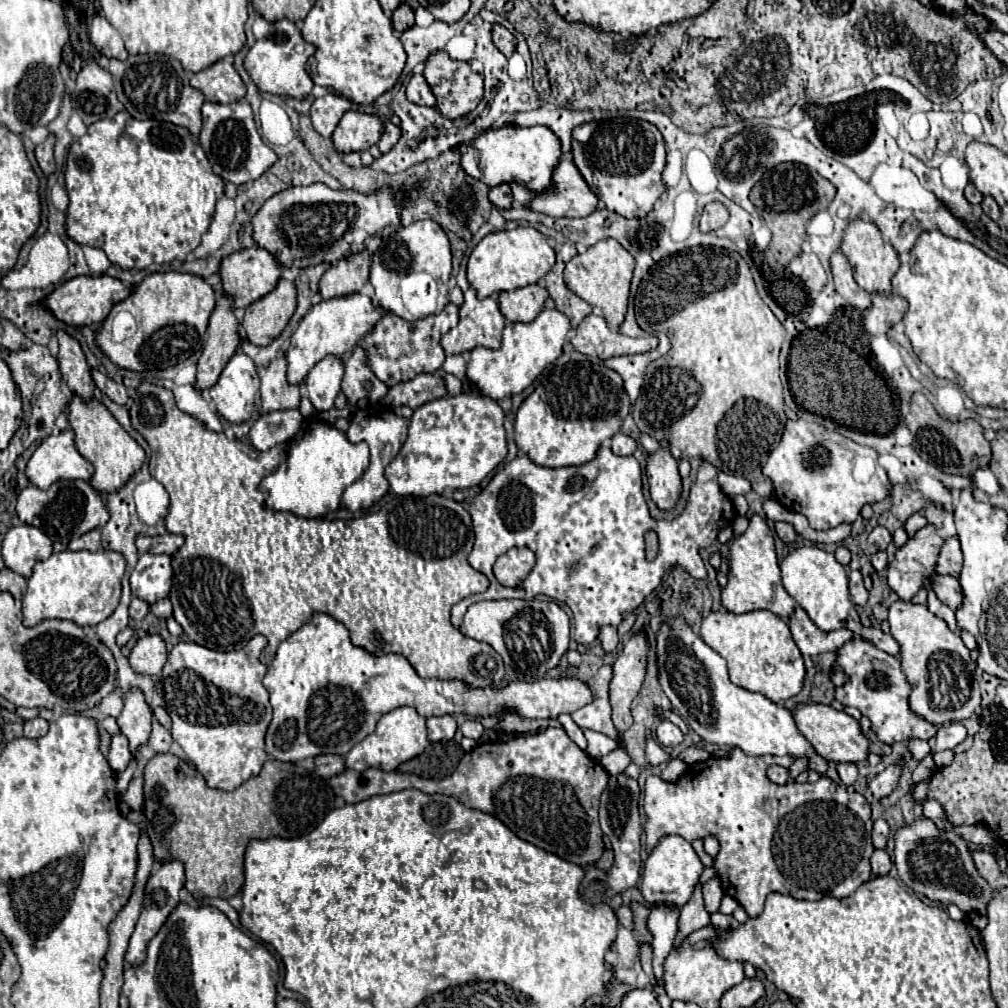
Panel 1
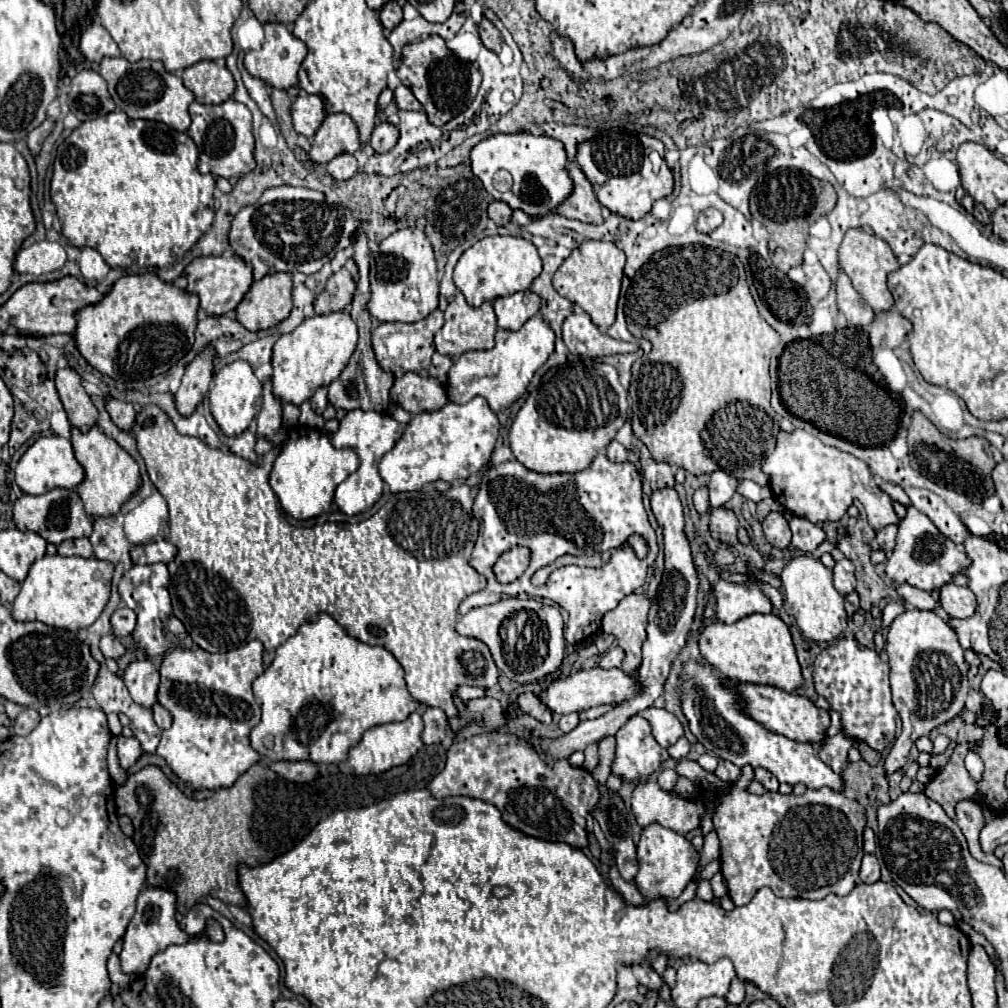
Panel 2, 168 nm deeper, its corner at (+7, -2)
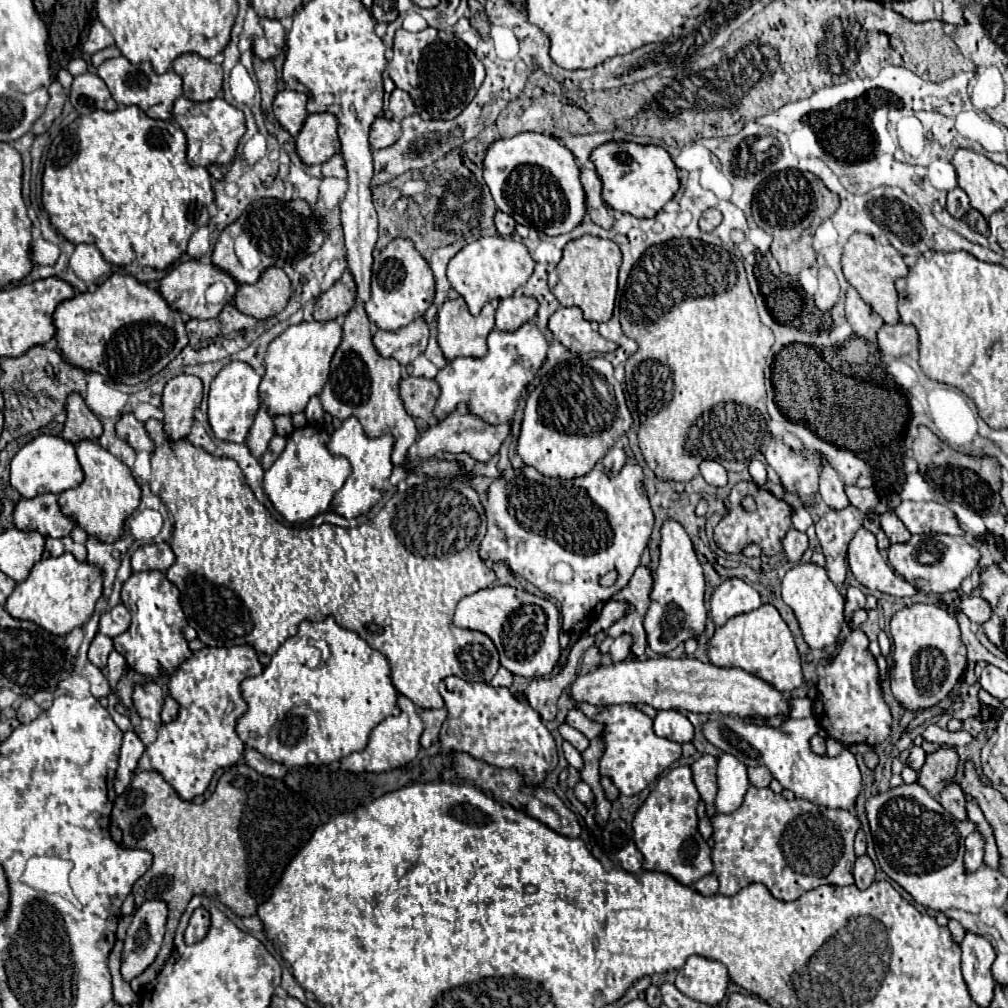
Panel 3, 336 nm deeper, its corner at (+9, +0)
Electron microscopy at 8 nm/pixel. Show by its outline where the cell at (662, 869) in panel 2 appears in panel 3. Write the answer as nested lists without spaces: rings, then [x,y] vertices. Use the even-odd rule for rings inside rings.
[[[687,765],[673,767],[659,777],[657,785],[633,819],[633,839],[637,849],[645,857],[645,871],[667,873],[681,885],[693,885],[697,879],[713,873],[711,849],[697,831],[697,803],[699,793]]]

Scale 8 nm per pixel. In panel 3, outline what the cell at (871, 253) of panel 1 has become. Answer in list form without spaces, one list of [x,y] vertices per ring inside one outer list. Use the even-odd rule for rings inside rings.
[[[855,233],[849,237],[849,241],[843,247],[841,255],[841,267],[843,275],[849,285],[857,289],[861,299],[885,321],[885,323],[899,323],[897,313],[897,291],[895,291],[895,279],[907,275],[909,267],[903,263],[903,257],[897,253],[893,245],[881,245],[873,237],[865,233]]]

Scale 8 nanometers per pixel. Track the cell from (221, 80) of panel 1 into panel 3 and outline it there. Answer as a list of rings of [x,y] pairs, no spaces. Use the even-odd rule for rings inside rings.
[[[181,55],[173,71],[183,79],[183,95],[191,101],[211,101],[223,91],[223,67],[199,55]]]

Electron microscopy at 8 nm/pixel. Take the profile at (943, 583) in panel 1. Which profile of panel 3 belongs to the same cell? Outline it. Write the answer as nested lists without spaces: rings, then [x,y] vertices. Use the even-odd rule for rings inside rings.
[[[977,595],[959,597],[959,611],[965,613],[969,617],[969,621],[973,621],[977,625],[987,621],[991,615],[991,607],[987,607],[987,601],[977,597]]]

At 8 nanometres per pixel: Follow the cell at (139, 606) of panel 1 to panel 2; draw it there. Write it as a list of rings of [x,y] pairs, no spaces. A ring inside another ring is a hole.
[[[121,607],[111,615],[111,633],[115,637],[127,637],[135,629],[135,613],[129,607]]]

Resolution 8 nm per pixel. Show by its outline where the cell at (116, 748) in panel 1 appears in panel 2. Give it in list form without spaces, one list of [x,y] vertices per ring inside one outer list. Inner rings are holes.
[[[119,735],[117,737],[117,755],[119,755],[119,763],[123,769],[129,769],[131,765],[135,765],[135,761],[143,755],[141,743],[135,737],[125,737]]]

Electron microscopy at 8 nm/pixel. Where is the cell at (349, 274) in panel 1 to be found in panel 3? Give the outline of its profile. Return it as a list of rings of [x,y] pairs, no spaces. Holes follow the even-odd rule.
[[[349,269],[343,271],[341,279],[335,281],[315,303],[313,317],[317,321],[331,321],[341,315],[347,315],[347,311],[355,303],[355,281]]]

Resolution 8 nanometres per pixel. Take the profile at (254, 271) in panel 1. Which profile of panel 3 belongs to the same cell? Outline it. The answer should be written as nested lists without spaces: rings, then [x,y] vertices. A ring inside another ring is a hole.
[[[191,259],[191,261],[185,261],[185,263],[179,263],[177,267],[173,267],[163,279],[161,279],[161,285],[159,285],[159,293],[165,297],[165,301],[169,303],[169,307],[181,311],[181,313],[187,313],[189,317],[195,317],[195,319],[211,319],[219,313],[219,305],[211,305],[205,301],[205,291],[217,283],[217,281],[223,281],[227,285],[227,301],[231,301],[235,297],[235,291],[239,287],[239,283],[223,269],[219,269],[217,265],[213,263],[203,263],[203,261],[197,261],[197,259]]]

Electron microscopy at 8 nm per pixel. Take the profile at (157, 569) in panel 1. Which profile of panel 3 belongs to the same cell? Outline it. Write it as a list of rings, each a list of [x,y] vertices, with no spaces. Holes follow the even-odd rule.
[[[161,571],[131,573],[123,583],[121,601],[131,613],[131,625],[125,633],[113,639],[115,649],[125,657],[127,665],[143,675],[157,677],[175,671],[179,663],[191,657],[187,641],[181,637],[187,619],[179,603],[179,589]]]

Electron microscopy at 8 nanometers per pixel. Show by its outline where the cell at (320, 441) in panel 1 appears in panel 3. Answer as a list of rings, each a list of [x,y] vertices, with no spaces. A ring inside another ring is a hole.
[[[307,425],[303,429],[295,429],[287,437],[287,445],[279,459],[271,465],[269,471],[265,471],[263,477],[263,489],[269,495],[273,507],[289,521],[307,521],[313,519],[319,513],[325,513],[329,509],[329,503],[343,487],[347,475],[351,475],[351,465],[345,457],[331,455],[327,449],[329,433],[323,427]]]

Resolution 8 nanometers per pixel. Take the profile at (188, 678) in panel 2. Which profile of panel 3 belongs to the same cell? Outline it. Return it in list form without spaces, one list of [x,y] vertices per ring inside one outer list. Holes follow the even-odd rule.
[[[241,645],[241,647],[205,647],[197,653],[193,653],[187,661],[183,661],[169,677],[167,687],[169,695],[179,703],[179,715],[175,721],[161,725],[159,735],[149,747],[145,749],[137,771],[157,771],[165,777],[165,781],[179,793],[181,799],[191,801],[197,795],[203,795],[205,789],[209,787],[213,773],[217,769],[227,769],[233,767],[235,763],[245,759],[245,743],[237,735],[237,721],[245,715],[247,703],[241,693],[241,683],[247,677],[255,677],[263,671],[257,653],[251,645]]]

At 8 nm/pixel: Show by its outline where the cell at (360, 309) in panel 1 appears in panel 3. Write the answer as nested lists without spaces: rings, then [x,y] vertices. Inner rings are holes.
[[[303,321],[287,327],[275,337],[265,353],[265,375],[259,385],[261,401],[267,405],[271,415],[293,415],[305,409],[313,395],[319,395],[329,379],[329,363],[341,345],[343,329],[333,321]]]

